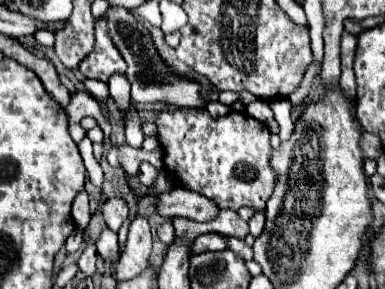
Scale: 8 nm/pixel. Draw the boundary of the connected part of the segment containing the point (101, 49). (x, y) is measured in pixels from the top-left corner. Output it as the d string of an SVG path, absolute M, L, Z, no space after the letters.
M99 19L95 23L95 39L95 49L83 59L79 71L87 79L107 83L115 71L125 71L125 59L121 59L121 53L117 51L117 47L113 47L113 41L109 39L107 19Z

